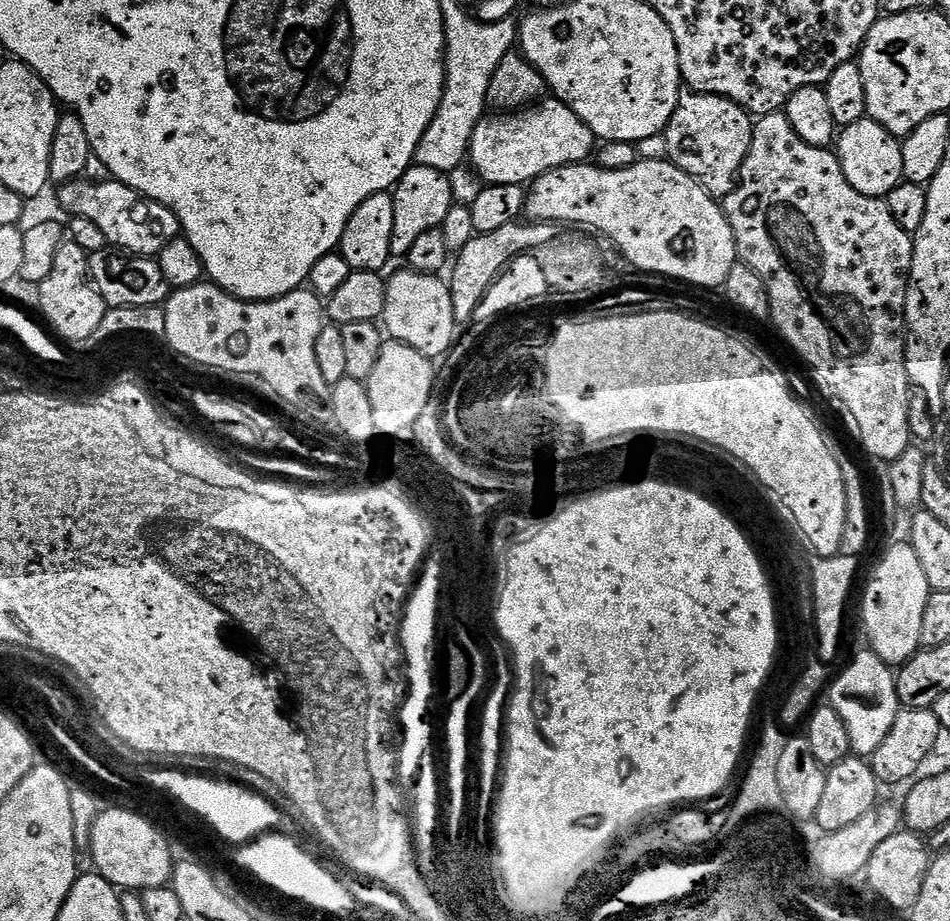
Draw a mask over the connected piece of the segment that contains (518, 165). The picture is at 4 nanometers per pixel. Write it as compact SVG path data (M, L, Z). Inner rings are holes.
M546 99L515 112L486 114L480 120L471 139L468 160L483 183L524 186L552 169L585 163L593 157L598 146L593 131L565 103Z

